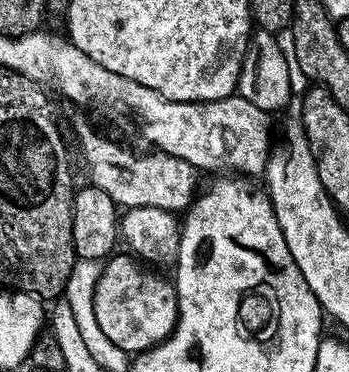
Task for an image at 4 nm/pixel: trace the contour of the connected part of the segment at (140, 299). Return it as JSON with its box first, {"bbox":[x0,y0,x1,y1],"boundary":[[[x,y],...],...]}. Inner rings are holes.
{"bbox":[94,253,178,353],"boundary":[[[129,253],[118,254],[105,260],[98,278],[94,294],[96,322],[112,345],[128,353],[141,353],[157,347],[173,333],[178,323],[178,293],[175,284],[161,279],[157,270],[143,265]]]}

